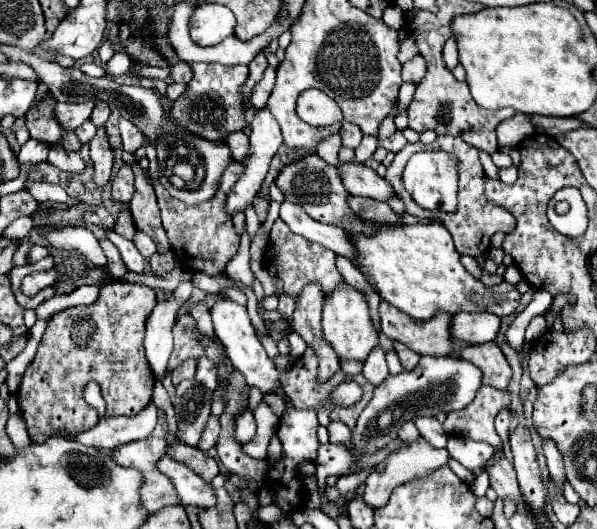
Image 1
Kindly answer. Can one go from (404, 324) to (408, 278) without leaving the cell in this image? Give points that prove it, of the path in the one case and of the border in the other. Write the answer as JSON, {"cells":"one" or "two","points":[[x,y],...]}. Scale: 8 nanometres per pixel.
{"cells":"two","points":[[382,301],[390,303],[390,305],[397,307],[400,311],[417,320],[431,319],[439,310],[452,314]]}

